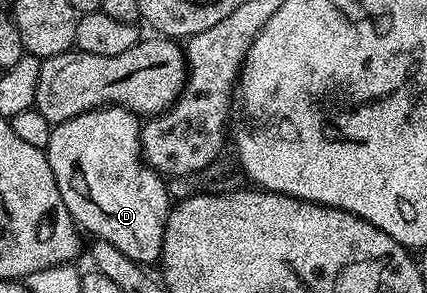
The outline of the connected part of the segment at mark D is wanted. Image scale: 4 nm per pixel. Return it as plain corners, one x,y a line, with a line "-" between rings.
112,106
74,116
70,120
53,125
46,153
50,168
54,172
54,180
56,181
58,192
62,196
62,200
66,204
73,222
76,223
81,231
87,232
89,230
90,233
96,234
92,236
95,236
101,242
112,242
114,248
118,248
123,254
130,256
130,260
135,262
149,264
148,262
155,263
159,259
160,244
164,240
164,225
168,223
170,201
168,202
168,190
164,187
165,179
157,174
148,162
145,161
145,156
142,153
142,126
138,121
137,115
129,113
128,110
121,109
120,106

